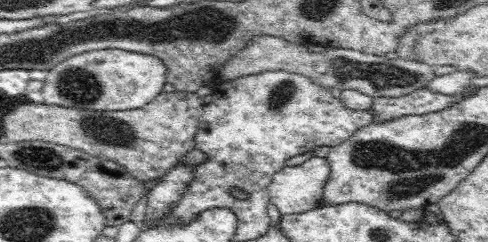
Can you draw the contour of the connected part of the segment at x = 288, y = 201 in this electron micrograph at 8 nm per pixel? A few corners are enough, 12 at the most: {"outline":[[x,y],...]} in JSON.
{"outline":[[325,157],[274,173],[267,190],[281,215],[321,206]]}

